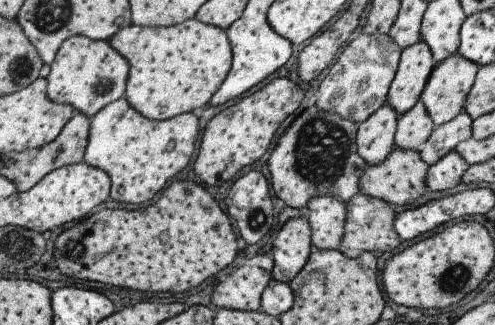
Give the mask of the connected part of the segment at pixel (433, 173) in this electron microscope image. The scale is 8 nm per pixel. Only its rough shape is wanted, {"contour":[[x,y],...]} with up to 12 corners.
{"contour":[[456,150],[428,166],[428,190],[447,191],[469,164]]}

